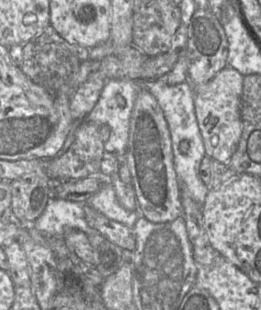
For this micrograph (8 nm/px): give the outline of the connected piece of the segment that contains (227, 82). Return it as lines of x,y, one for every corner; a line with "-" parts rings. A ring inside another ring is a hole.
226,66
210,81
195,87
194,103
206,155
226,163
235,153
242,135
241,96
244,76

